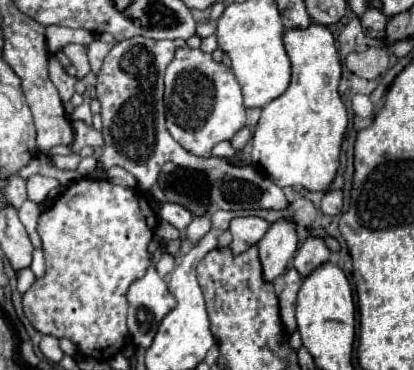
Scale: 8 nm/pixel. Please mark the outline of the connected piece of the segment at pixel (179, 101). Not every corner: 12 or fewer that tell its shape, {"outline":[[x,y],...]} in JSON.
{"outline":[[177,48],[165,72],[169,134],[211,156],[245,126],[233,70]]}

